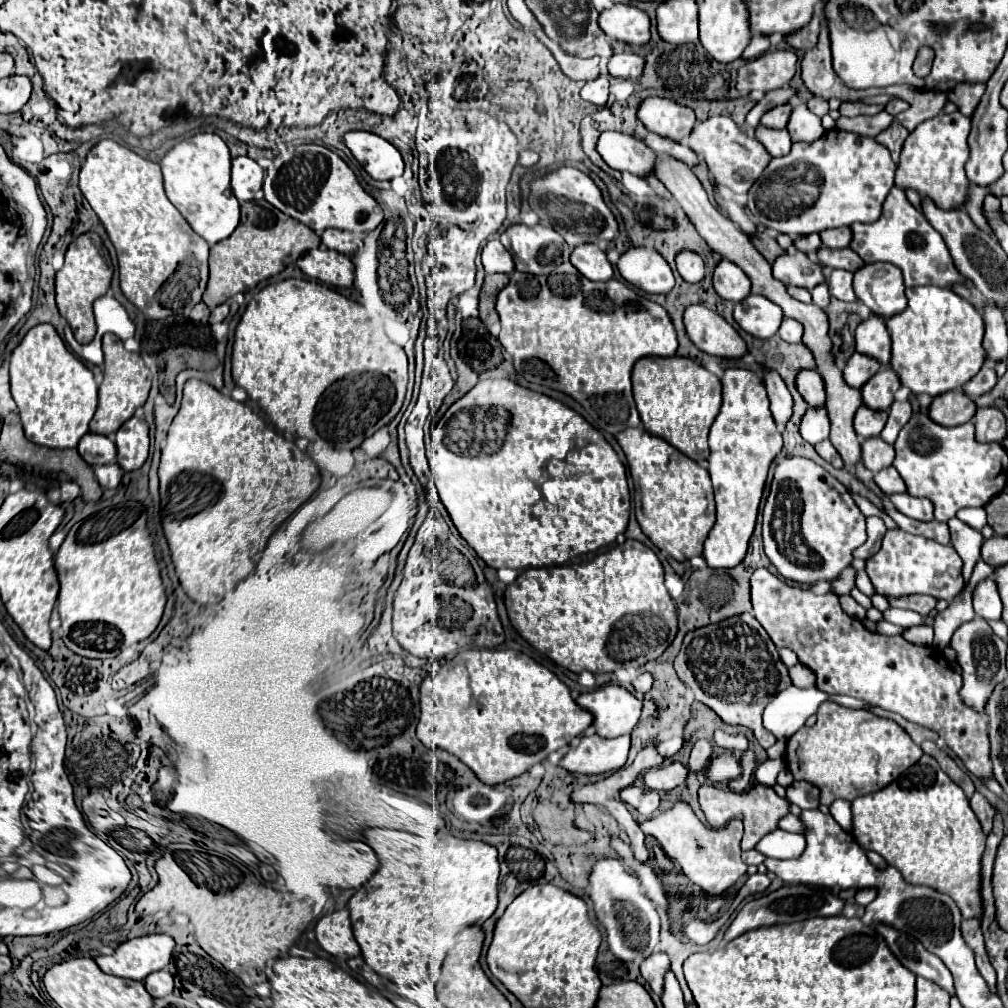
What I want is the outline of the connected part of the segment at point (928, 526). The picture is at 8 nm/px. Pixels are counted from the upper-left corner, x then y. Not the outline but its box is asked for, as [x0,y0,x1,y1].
[885,507,949,545]

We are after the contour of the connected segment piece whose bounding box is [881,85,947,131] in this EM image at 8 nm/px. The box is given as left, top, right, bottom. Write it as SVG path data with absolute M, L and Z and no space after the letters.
M893 85L893 87L887 87L887 89L881 89L881 93L895 93L895 97L905 99L911 105L907 111L897 115L897 121L907 131L913 131L921 121L939 115L945 101L947 101L945 93L917 91L917 89L909 87L909 85Z

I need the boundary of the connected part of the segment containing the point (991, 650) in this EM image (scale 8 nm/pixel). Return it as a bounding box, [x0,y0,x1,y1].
[949,617,1007,713]

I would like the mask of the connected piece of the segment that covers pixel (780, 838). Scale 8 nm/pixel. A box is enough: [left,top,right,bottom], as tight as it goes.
[755,829,805,859]

